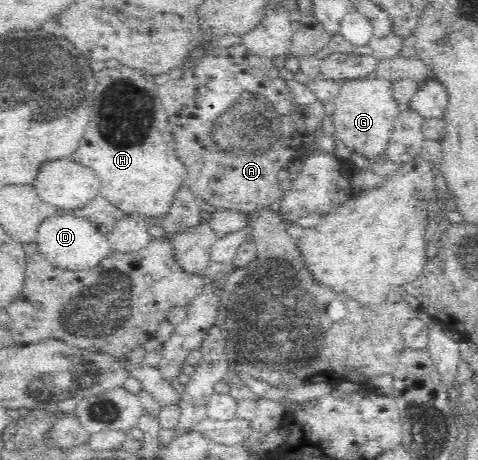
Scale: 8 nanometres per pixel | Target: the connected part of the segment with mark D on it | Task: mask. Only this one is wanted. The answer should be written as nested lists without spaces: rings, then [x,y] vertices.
[[[51,216],[41,224],[36,243],[51,264],[66,271],[95,268],[113,250],[106,235],[97,232],[89,220],[77,216]]]

